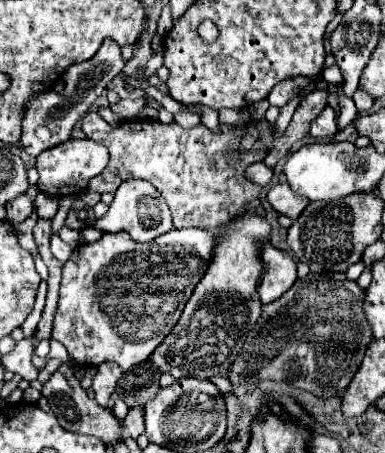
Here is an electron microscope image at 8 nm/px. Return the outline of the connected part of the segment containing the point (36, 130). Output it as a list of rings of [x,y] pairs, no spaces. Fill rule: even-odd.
[[[104,39],[102,47],[98,49],[98,53],[92,59],[66,69],[66,73],[62,77],[66,83],[66,89],[62,95],[50,91],[50,93],[40,93],[38,97],[30,99],[28,107],[26,107],[26,117],[22,121],[20,143],[24,145],[24,151],[36,157],[50,147],[54,147],[62,141],[68,141],[70,131],[76,125],[76,121],[88,113],[90,105],[100,97],[104,87],[108,87],[108,83],[116,75],[122,73],[124,65],[126,65],[126,61],[122,59],[122,47],[114,39]]]

